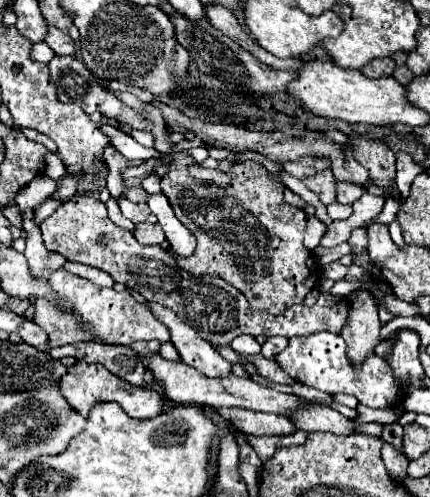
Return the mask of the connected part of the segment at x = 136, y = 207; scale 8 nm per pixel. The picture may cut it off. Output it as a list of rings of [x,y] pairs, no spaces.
[[[121,198],[119,208],[121,208],[123,216],[129,218],[131,222],[135,222],[135,224],[139,224],[139,222],[157,222],[155,214],[147,208],[147,204],[135,204],[127,198]]]

